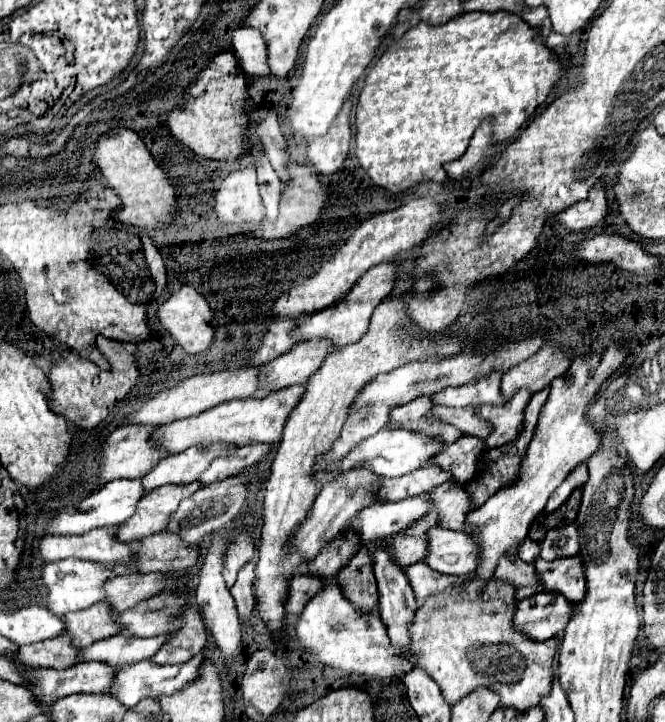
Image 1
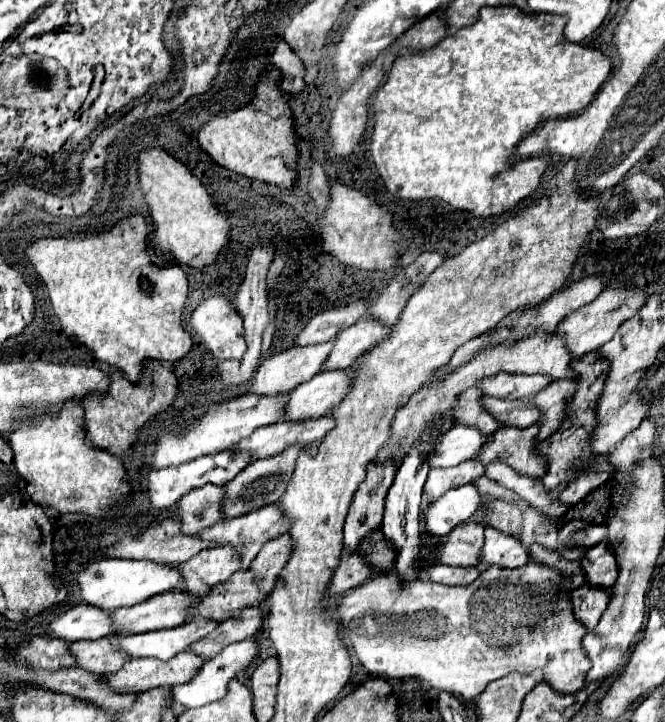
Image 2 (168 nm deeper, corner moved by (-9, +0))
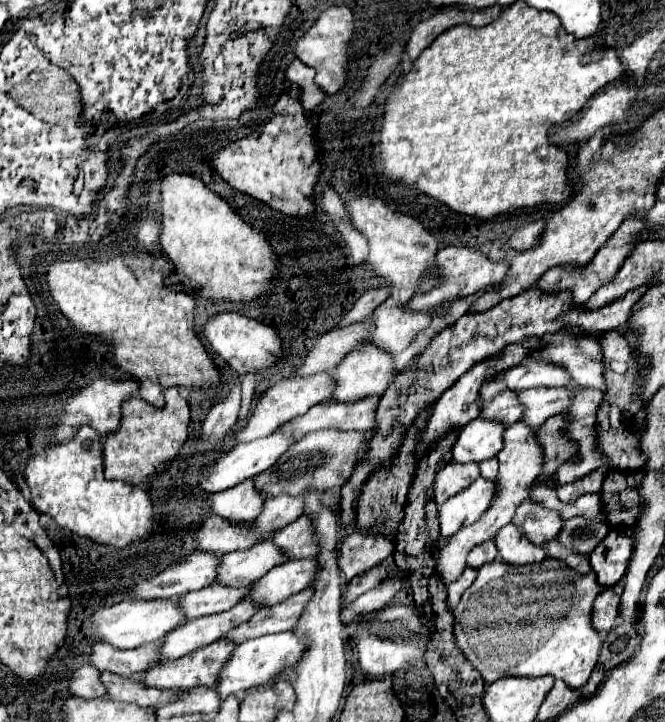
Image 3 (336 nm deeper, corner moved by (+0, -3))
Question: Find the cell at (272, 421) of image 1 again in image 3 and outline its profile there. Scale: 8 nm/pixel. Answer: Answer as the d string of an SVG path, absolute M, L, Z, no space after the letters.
M368 344L366 348L358 348L354 352L350 352L342 364L338 364L332 372L332 376L336 378L336 390L332 394L334 400L338 402L350 402L350 400L362 400L366 396L382 396L388 388L388 384L392 382L396 374L396 366L394 366L394 360L388 352Z

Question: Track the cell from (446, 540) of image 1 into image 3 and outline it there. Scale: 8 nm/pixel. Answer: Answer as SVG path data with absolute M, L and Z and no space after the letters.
M506 524L498 532L494 542L496 542L500 558L518 566L542 562L546 558L546 552L540 546L530 544L530 540L526 540L526 536L522 534L524 534L522 528L516 524Z

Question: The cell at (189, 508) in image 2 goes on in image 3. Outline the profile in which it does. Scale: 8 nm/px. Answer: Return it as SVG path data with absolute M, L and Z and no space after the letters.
M246 480L234 488L210 494L206 498L206 506L210 508L212 514L228 518L232 522L240 520L254 520L256 516L262 514L266 498L256 490L254 480Z

